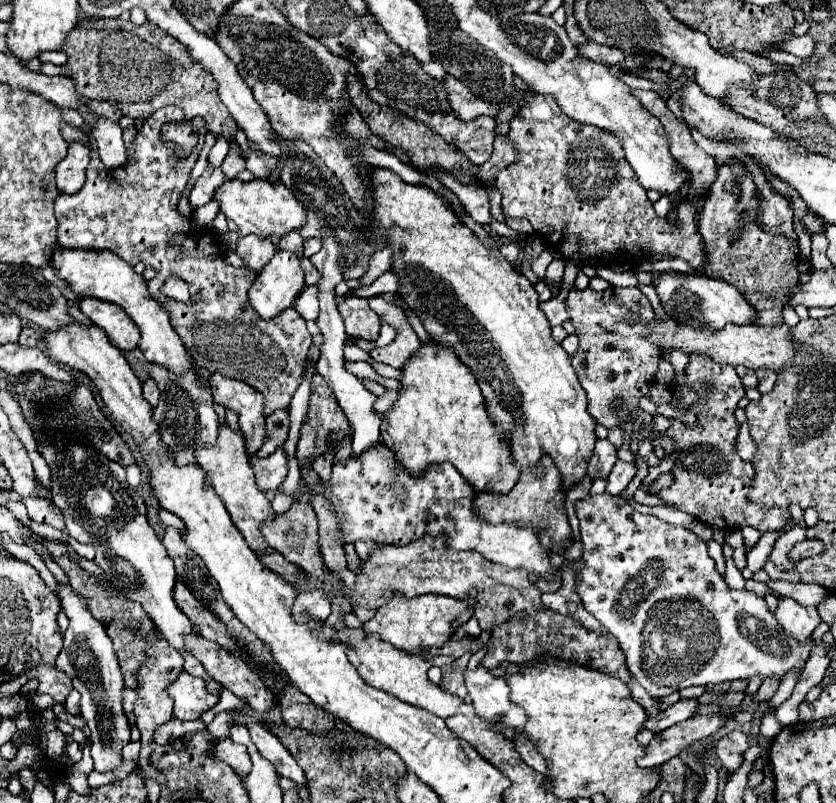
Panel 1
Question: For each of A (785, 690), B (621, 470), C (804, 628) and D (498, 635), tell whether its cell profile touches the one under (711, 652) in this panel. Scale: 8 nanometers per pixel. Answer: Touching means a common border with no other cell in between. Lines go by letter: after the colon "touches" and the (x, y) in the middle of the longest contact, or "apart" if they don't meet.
A: touches (787, 675)
B: touches (612, 494)
C: touches (787, 633)
D: touches (620, 649)

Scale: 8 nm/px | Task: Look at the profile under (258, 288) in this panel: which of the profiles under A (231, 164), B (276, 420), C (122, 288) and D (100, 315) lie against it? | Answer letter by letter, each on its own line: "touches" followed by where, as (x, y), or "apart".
A: apart
B: apart
C: apart
D: apart

